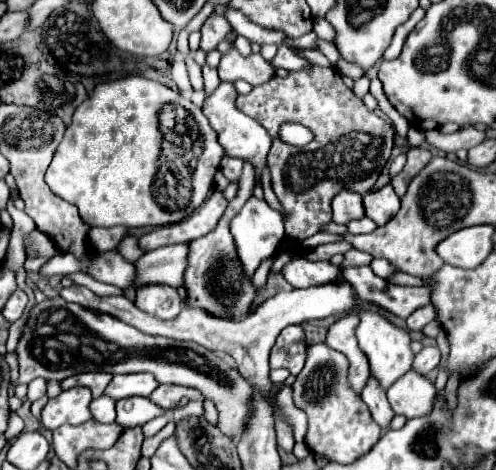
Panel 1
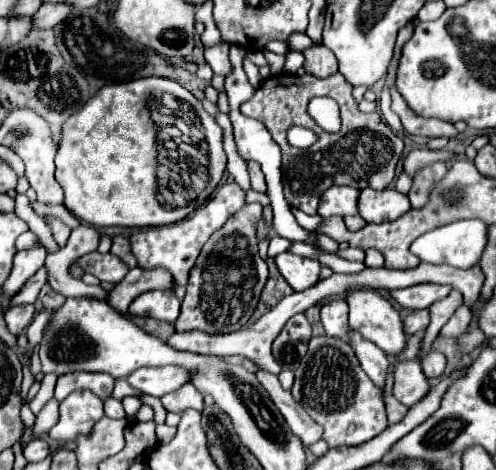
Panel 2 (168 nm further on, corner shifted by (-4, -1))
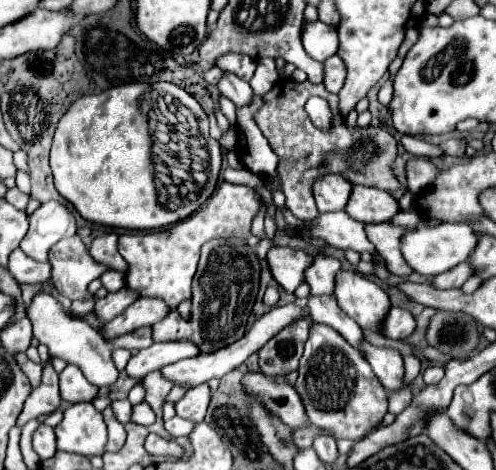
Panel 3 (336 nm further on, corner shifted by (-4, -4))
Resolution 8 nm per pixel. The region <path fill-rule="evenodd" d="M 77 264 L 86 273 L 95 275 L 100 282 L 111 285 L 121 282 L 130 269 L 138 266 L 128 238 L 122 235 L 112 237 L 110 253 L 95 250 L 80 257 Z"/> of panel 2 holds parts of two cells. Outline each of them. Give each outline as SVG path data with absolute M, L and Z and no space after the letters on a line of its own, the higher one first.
M122 235L112 237L110 253L121 259L122 263L125 263L129 270L138 266L137 260L130 249L128 238L122 237Z
M95 250L83 255L77 260L77 264L82 267L86 273L95 275L103 283L116 285L121 282L125 275L130 271L121 259L112 253L100 253Z

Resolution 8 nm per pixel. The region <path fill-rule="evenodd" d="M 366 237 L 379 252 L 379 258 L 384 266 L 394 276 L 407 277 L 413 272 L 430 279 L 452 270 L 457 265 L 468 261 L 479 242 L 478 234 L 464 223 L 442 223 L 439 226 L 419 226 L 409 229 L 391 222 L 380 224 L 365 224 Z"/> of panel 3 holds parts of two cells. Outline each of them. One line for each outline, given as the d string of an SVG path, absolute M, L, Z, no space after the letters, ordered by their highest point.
M391 222L380 224L365 224L366 237L379 252L379 258L384 261L384 266L394 276L407 277L414 270L407 264L401 253L403 236L410 232L409 227L400 226Z
M442 223L434 227L419 226L410 229L410 232L403 236L400 248L403 258L414 272L432 279L468 261L477 246L477 242L479 242L478 234L475 234L473 228L468 224Z

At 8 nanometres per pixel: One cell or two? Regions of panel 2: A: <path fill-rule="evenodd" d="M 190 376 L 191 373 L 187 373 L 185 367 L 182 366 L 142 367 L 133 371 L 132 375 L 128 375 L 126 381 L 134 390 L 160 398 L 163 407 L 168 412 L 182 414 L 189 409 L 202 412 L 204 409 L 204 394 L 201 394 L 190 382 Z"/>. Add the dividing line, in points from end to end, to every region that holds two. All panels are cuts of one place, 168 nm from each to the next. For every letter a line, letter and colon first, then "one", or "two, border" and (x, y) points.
A: two, border (190, 382), (186, 382), (159, 397)

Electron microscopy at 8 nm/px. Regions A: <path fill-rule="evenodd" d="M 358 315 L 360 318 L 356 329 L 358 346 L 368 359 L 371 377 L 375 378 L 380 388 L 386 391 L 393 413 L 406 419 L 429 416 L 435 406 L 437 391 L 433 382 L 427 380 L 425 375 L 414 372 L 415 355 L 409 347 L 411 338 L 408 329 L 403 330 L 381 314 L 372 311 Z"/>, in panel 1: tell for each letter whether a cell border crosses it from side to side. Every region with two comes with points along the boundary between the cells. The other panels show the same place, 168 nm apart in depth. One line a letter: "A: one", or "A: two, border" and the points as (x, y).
A: two, border (413, 371), (404, 373), (385, 390)

